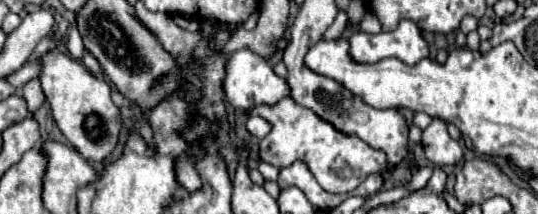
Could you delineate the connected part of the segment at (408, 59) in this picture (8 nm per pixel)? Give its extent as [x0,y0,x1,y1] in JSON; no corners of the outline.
[349,21,429,65]

